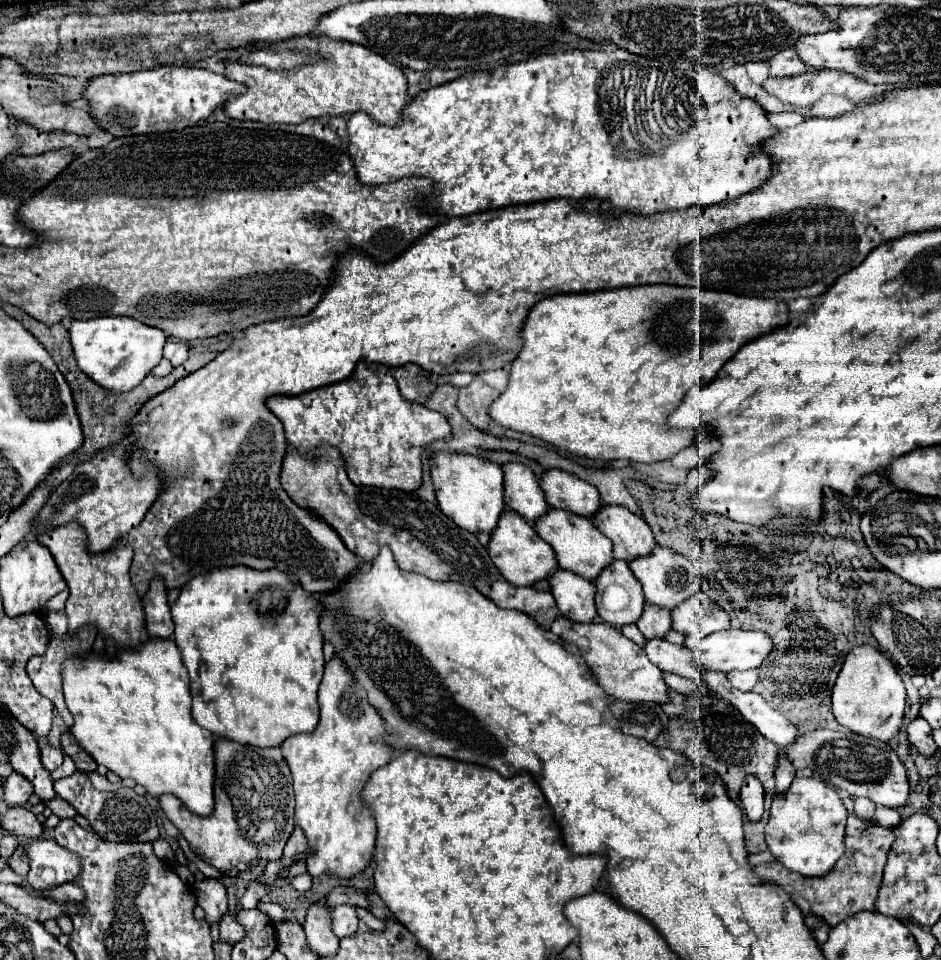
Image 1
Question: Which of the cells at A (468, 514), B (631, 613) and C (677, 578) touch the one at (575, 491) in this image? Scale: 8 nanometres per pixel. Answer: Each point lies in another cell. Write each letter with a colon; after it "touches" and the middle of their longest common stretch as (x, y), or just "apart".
A: apart
B: apart
C: apart

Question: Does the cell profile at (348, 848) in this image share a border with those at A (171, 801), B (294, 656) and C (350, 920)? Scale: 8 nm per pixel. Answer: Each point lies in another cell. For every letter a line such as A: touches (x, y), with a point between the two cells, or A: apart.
A: touches (292, 784)
B: touches (318, 713)
C: apart

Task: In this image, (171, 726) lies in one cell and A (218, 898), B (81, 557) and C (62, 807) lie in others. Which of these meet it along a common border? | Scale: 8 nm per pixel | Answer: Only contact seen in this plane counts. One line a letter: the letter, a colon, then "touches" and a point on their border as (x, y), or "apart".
A: apart
B: touches (133, 650)
C: apart

